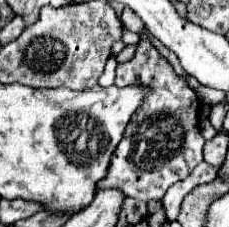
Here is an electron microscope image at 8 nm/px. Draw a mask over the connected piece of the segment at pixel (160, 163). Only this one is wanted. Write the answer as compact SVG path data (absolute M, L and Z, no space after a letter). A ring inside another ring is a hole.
M148 40L138 42L136 56L130 62L118 64L116 86L144 86L150 92L144 96L138 112L134 112L124 138L114 152L108 176L98 184L98 188L116 186L136 200L162 200L174 182L186 178L204 160L204 138L198 120L202 102L196 92L174 74L170 64Z

